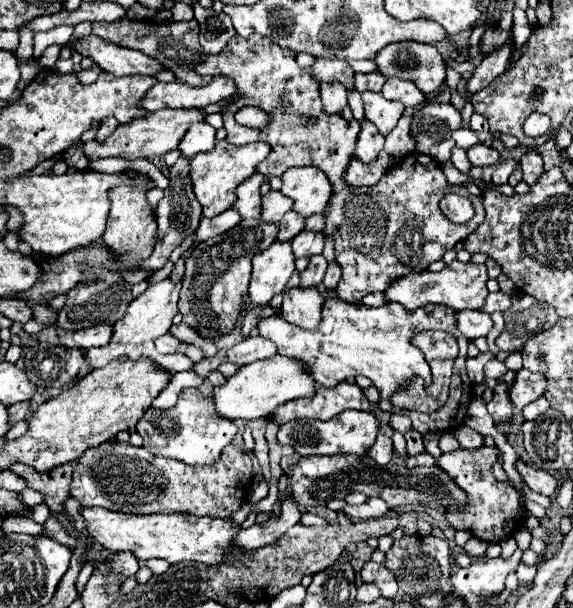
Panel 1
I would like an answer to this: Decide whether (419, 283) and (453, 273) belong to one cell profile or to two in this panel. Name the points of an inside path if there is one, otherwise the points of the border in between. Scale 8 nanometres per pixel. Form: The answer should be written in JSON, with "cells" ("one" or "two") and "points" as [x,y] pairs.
{"cells":"one","points":[[436,277]]}

